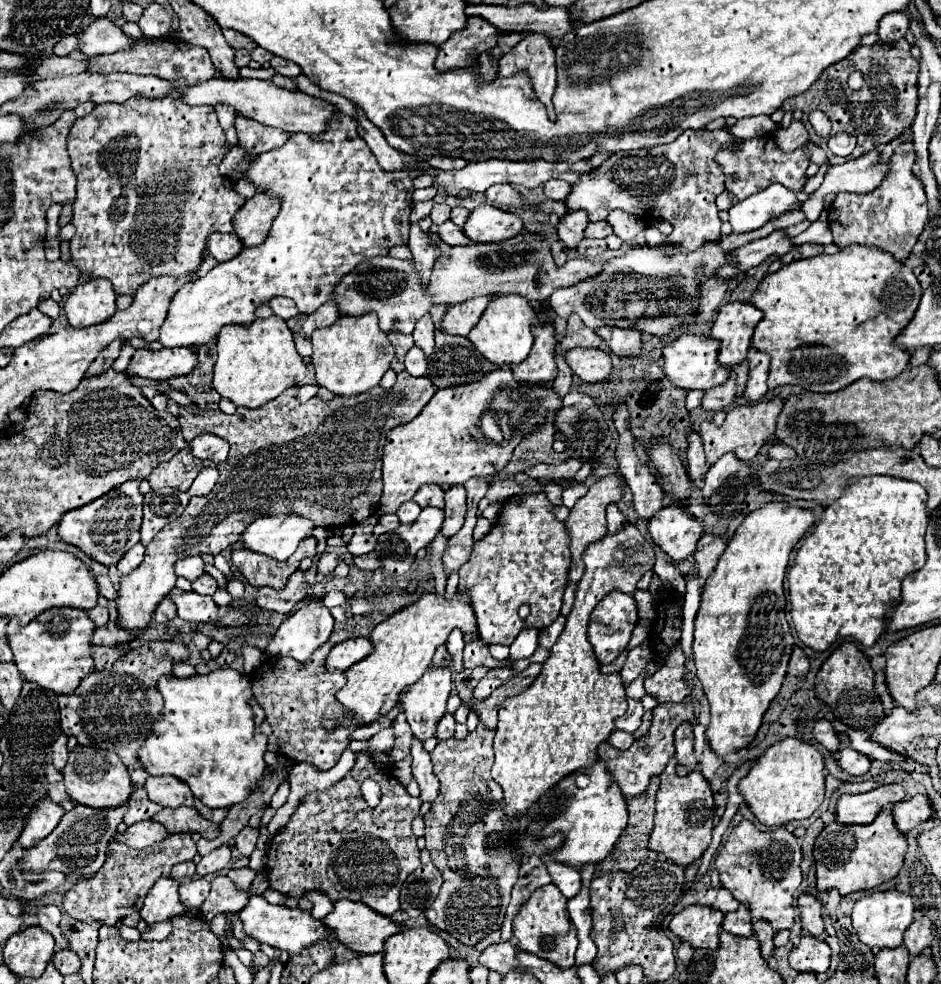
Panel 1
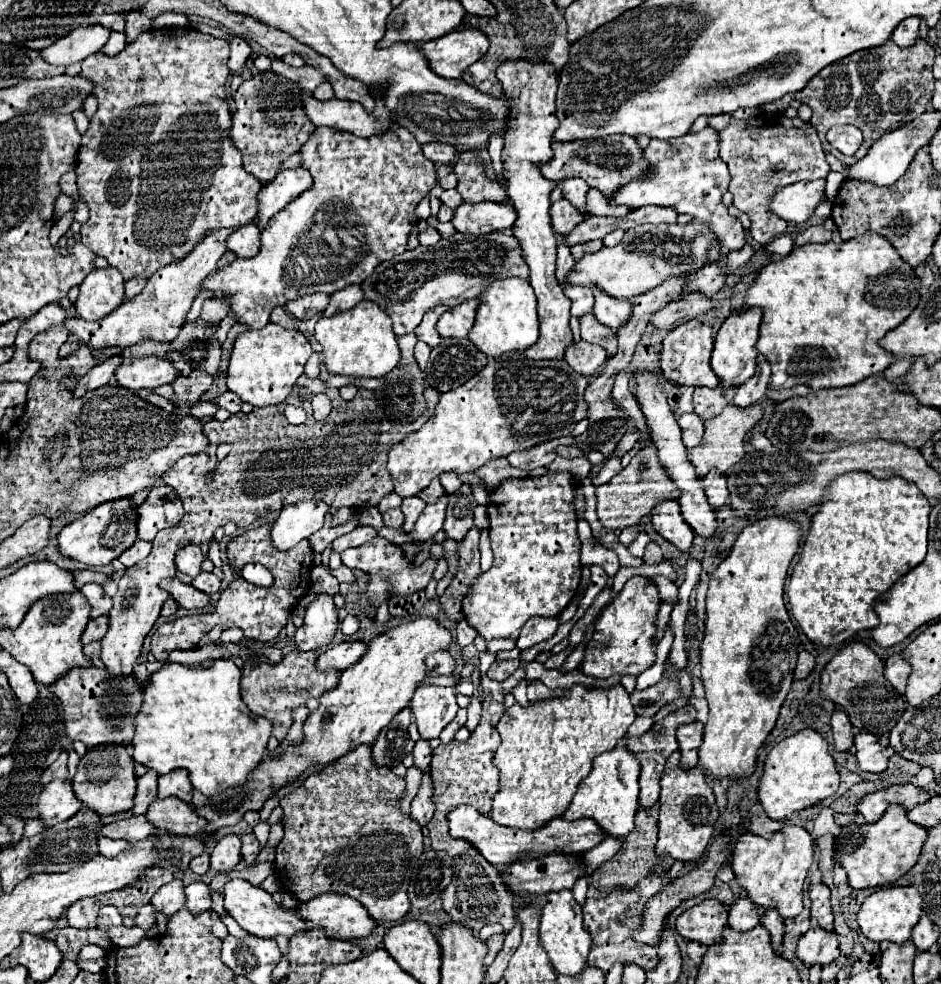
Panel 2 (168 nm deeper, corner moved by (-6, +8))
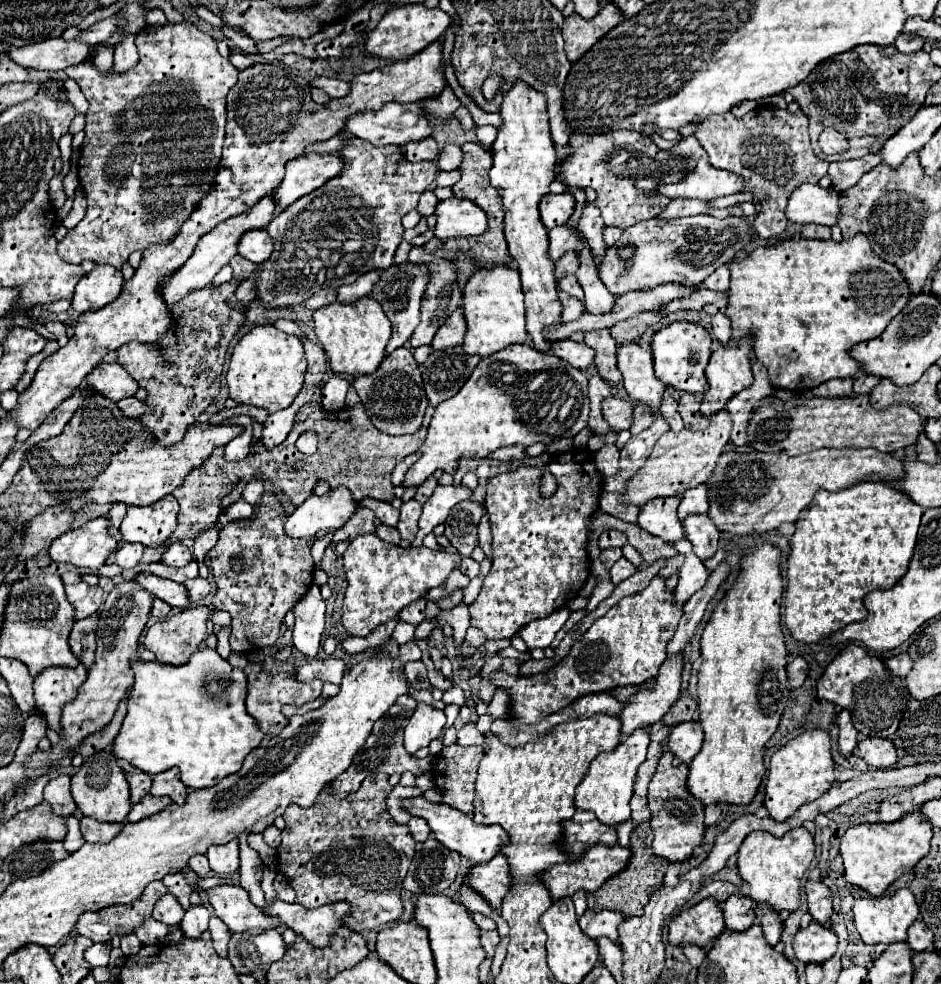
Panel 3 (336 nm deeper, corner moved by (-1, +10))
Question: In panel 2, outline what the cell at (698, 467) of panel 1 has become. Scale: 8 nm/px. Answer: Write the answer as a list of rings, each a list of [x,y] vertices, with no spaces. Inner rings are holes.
[[[684,413],[680,419],[678,419],[678,425],[682,429],[682,441],[684,445],[690,449],[690,447],[696,447],[696,443],[702,441],[702,419],[698,419],[698,415],[694,413]]]

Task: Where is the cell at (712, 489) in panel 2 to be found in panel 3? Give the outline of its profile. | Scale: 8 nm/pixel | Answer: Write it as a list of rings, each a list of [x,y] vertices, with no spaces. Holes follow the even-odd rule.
[[[701,483],[693,489],[687,489],[679,503],[679,519],[683,521],[685,515],[707,513],[707,511],[709,511],[709,485]]]

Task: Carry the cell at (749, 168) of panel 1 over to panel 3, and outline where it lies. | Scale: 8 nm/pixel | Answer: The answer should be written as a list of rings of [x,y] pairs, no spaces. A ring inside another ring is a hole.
[[[753,109],[745,117],[735,117],[733,113],[713,115],[699,119],[699,129],[695,137],[701,141],[705,151],[709,153],[709,163],[713,167],[721,167],[733,171],[743,177],[745,189],[759,199],[759,209],[753,221],[753,231],[759,237],[775,237],[785,231],[787,217],[785,205],[795,187],[801,183],[819,183],[821,177],[827,175],[827,161],[821,161],[809,143],[807,133],[807,117],[803,111],[789,113],[787,109]]]

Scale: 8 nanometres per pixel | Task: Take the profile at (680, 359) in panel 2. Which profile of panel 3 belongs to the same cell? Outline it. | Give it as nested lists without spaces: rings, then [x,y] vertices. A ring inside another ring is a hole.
[[[675,321],[667,327],[659,329],[653,335],[651,351],[655,361],[655,375],[673,389],[687,391],[687,393],[705,393],[707,391],[707,377],[705,377],[705,365],[711,357],[713,339],[711,335],[699,325],[689,321]]]

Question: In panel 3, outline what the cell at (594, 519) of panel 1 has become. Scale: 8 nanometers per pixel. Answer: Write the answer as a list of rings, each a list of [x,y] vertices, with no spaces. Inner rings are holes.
[[[723,409],[721,413],[713,415],[709,427],[703,431],[683,429],[677,435],[673,431],[667,431],[665,435],[661,435],[653,447],[653,453],[645,461],[645,465],[627,481],[623,503],[641,507],[655,497],[683,495],[685,489],[705,483],[709,479],[709,473],[713,473],[719,455],[725,451],[729,443],[731,427],[733,427],[733,421],[729,421],[729,413]]]

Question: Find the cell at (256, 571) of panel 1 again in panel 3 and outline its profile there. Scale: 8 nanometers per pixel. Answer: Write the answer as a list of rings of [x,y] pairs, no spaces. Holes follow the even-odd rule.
[[[265,491],[257,517],[247,529],[227,523],[219,531],[217,545],[209,551],[211,571],[217,583],[213,607],[231,613],[231,649],[249,653],[267,645],[275,645],[283,617],[307,593],[313,583],[313,559],[309,555],[311,541],[291,539],[283,531],[283,505],[271,491]]]

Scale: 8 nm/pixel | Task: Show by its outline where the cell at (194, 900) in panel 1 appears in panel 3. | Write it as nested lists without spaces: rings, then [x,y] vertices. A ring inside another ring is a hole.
[[[191,905],[181,921],[181,931],[187,937],[199,937],[207,929],[209,917],[211,917],[211,913],[203,905]]]

